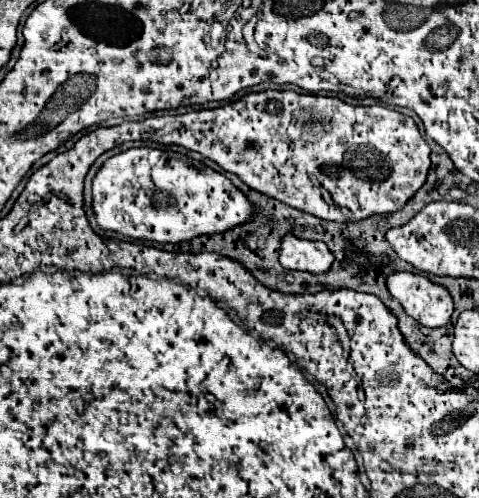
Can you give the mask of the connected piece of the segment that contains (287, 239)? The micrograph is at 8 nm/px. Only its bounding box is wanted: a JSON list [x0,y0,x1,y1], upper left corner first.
[280,233,334,273]

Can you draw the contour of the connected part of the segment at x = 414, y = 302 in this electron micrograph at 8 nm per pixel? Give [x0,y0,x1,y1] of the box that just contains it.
[386,273,454,327]

